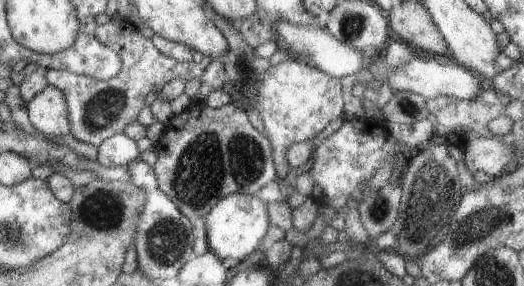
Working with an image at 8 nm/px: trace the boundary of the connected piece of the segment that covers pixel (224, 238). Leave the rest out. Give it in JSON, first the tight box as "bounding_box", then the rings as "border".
{"bounding_box":[206,193,268,262],"border":[[[233,193],[222,200],[208,215],[206,239],[208,250],[220,259],[230,258],[238,262],[248,259],[268,228],[268,207],[257,195]]]}

